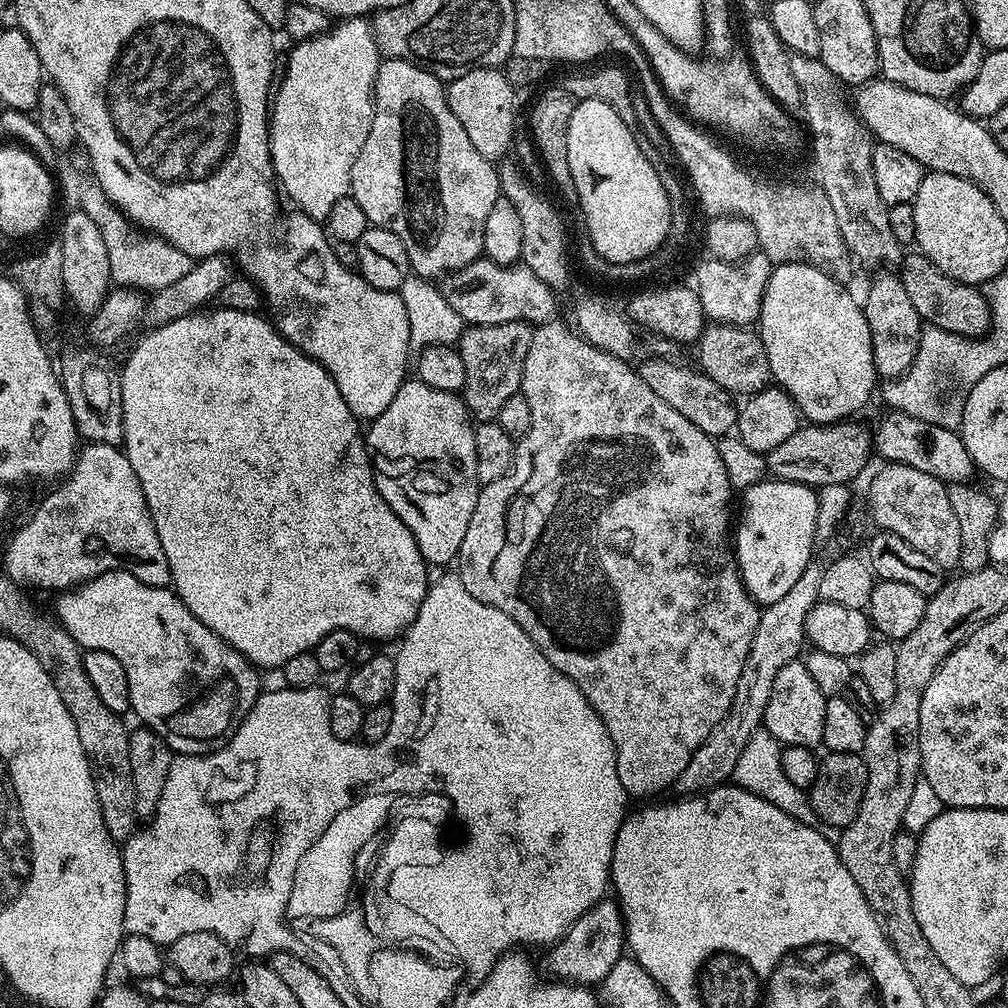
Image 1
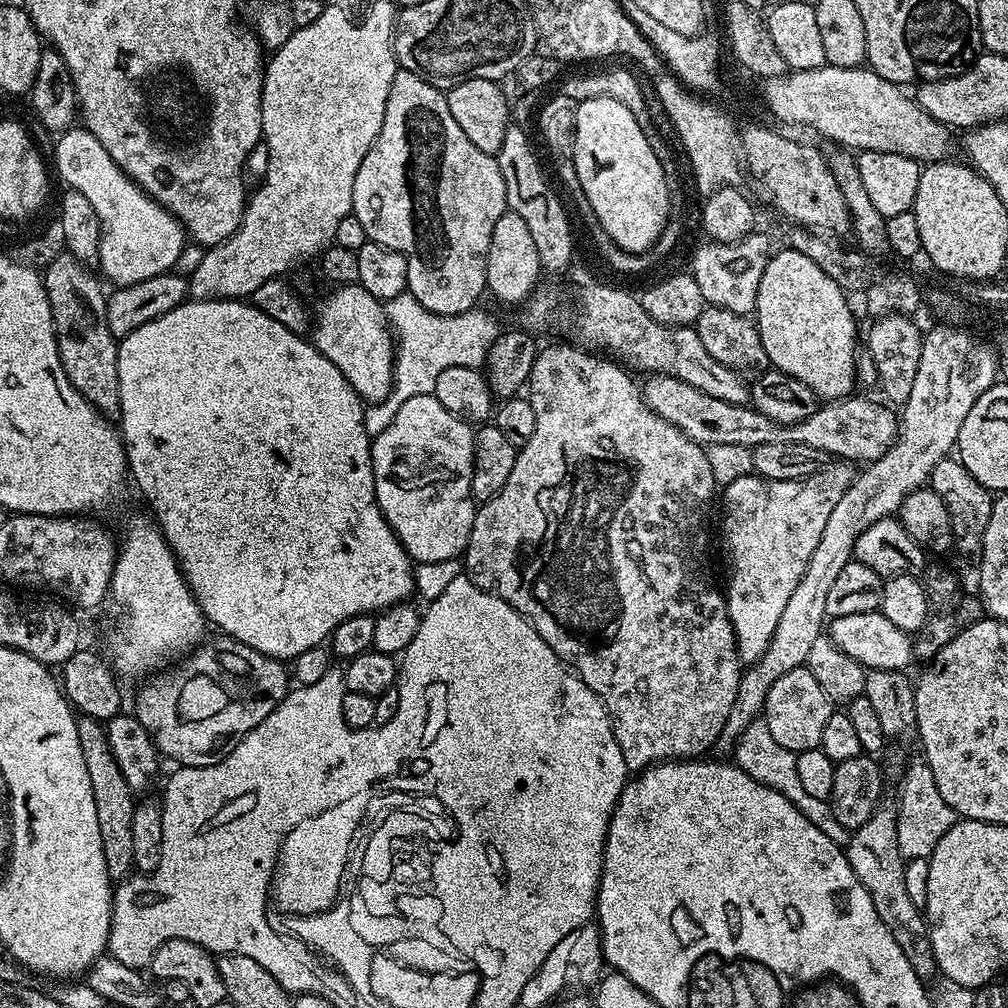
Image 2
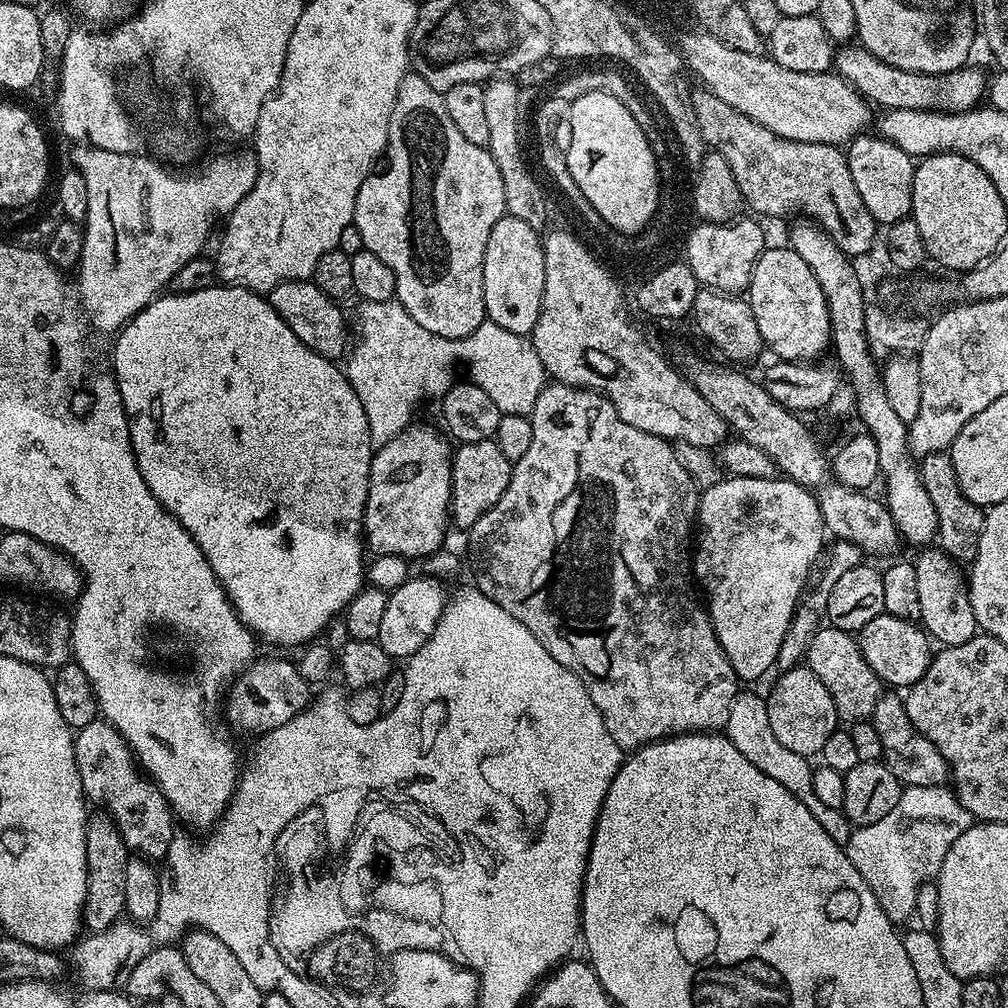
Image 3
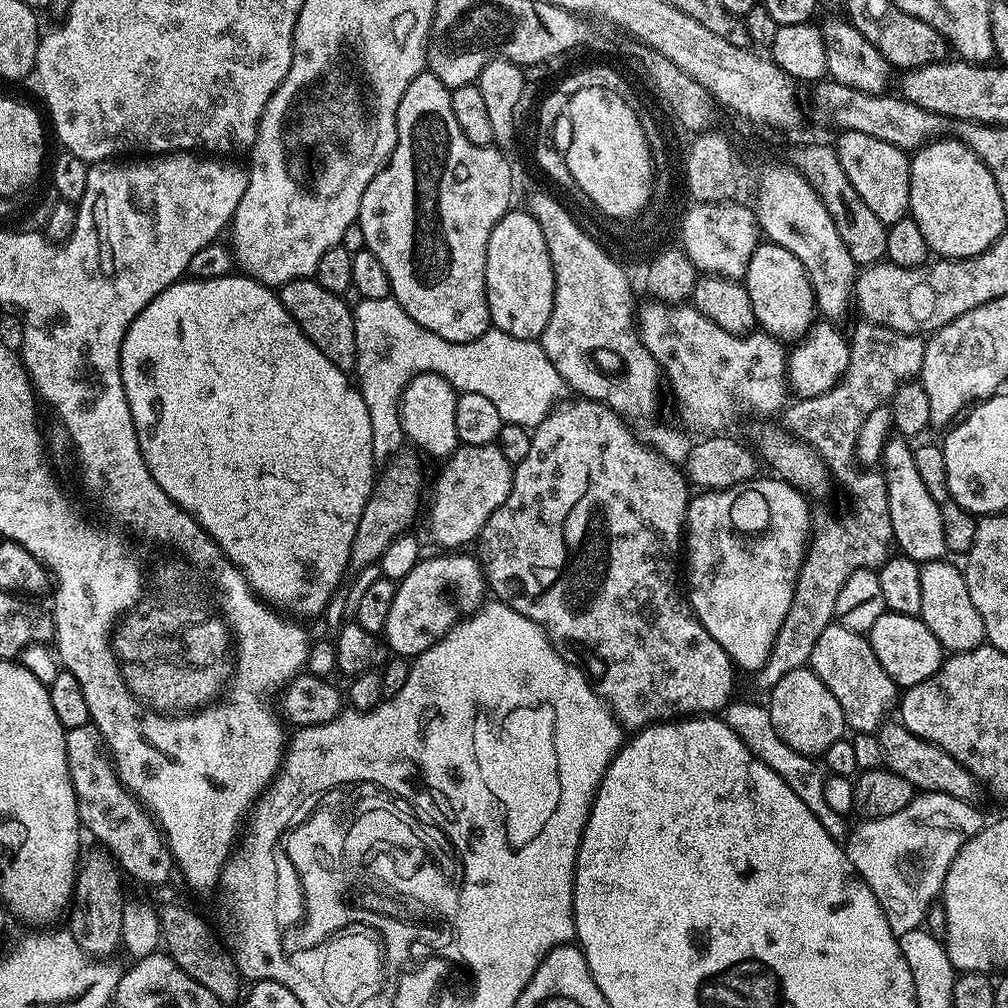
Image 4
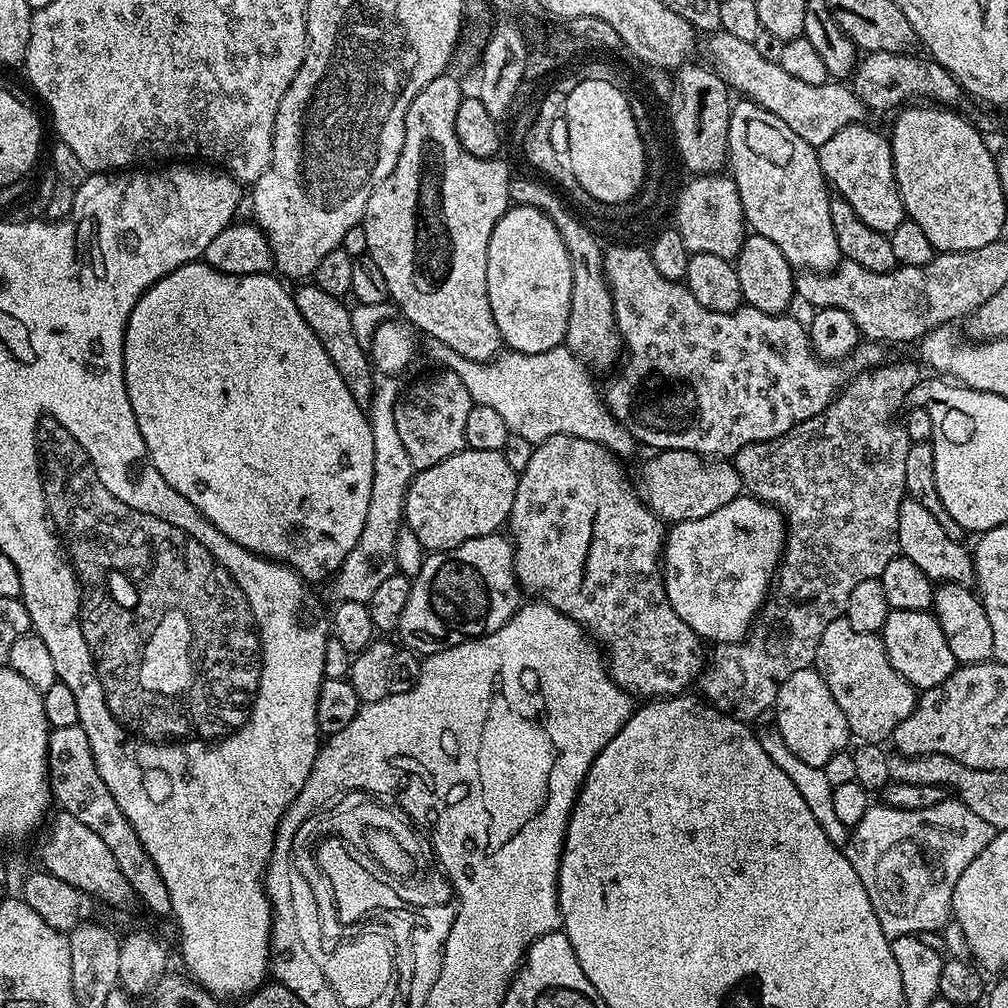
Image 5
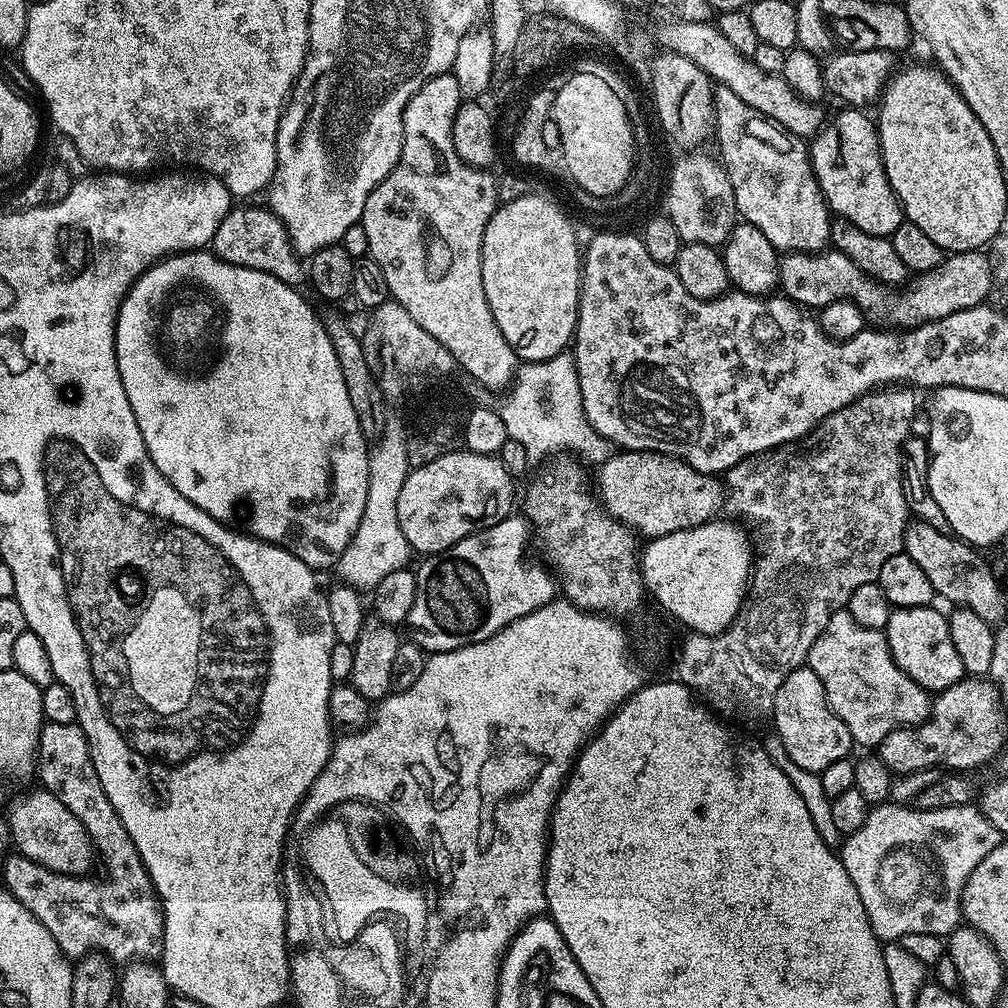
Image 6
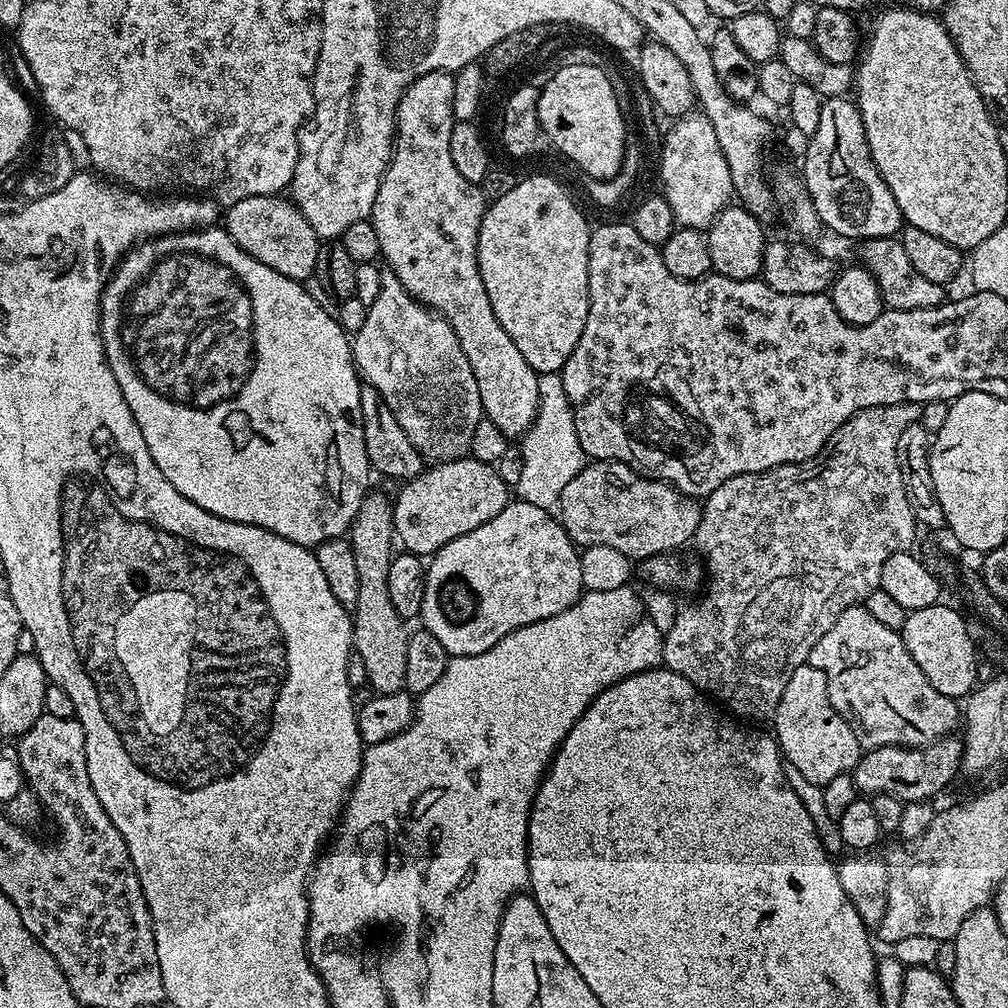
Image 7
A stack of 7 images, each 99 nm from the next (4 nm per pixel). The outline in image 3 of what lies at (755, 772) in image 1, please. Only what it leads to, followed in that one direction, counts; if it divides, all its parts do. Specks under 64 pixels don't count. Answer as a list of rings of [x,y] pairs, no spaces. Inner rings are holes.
[[[737,691],[734,702],[730,702],[730,718],[724,723],[723,735],[728,737],[730,742],[734,742],[734,747],[753,764],[762,770],[762,774],[767,774],[769,778],[774,778],[774,782],[779,782],[781,786],[786,786],[818,822],[822,822],[822,830],[834,838],[834,842],[840,845],[847,845],[853,825],[848,823],[843,811],[839,808],[825,806],[818,799],[818,794],[814,794],[814,764],[809,757],[802,754],[794,754],[794,750],[789,750],[778,742],[778,737],[774,735],[774,730],[770,730],[770,714],[768,713],[768,701],[763,695],[756,692]]]

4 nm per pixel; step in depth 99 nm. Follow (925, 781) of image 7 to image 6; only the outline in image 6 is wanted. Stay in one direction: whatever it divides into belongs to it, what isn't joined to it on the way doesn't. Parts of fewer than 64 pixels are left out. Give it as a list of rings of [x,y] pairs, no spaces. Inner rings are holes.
[[[965,678],[935,697],[931,716],[922,724],[899,728],[878,746],[878,757],[897,777],[929,770],[976,770],[1005,747],[1000,691],[988,678]]]

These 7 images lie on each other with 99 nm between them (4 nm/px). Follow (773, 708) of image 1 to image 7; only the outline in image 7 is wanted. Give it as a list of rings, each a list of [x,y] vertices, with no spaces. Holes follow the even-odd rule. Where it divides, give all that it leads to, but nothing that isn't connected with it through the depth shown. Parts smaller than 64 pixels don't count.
[[[813,664],[798,666],[798,670],[790,674],[790,682],[786,682],[786,690],[782,690],[782,698],[776,707],[775,724],[774,739],[780,746],[783,759],[792,764],[794,770],[801,772],[809,782],[823,786],[838,774],[851,773],[860,761],[862,749],[856,732],[844,721],[842,714],[838,714],[834,706],[830,706],[830,698],[826,690],[826,674],[822,674],[822,670],[818,670]]]

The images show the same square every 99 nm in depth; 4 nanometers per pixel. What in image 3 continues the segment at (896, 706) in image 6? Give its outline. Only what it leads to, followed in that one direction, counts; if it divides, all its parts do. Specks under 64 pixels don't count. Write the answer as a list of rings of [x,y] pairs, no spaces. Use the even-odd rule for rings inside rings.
[[[822,626],[816,631],[814,638],[810,638],[806,667],[818,674],[822,686],[830,690],[836,715],[841,721],[867,721],[871,717],[874,706],[882,695],[882,681],[878,674],[874,674],[874,670],[870,670],[870,662],[866,662],[859,639],[853,633],[843,632],[841,628]]]

